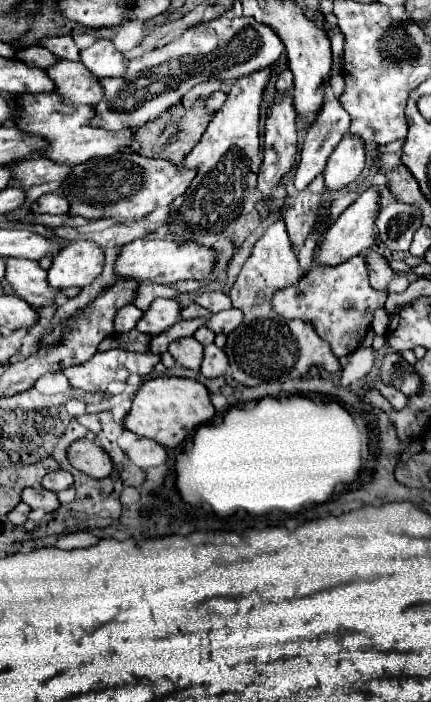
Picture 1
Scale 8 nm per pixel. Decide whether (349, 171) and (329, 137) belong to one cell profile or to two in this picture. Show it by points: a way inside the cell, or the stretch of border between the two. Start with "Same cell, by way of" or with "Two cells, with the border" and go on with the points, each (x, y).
Two cells, with the border (323, 173), (336, 146), (349, 133)

